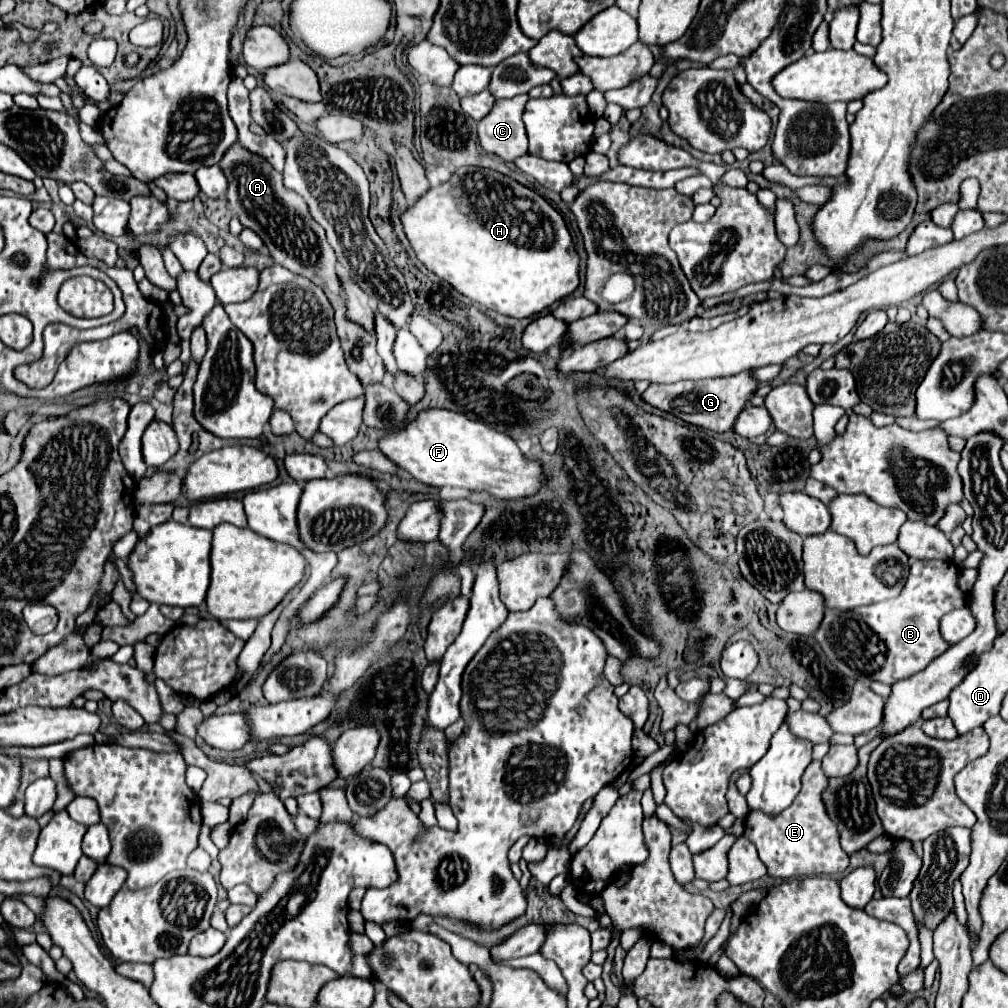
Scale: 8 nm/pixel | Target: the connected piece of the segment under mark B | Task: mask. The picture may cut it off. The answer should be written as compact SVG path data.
M915 560L909 580L893 600L853 608L851 612L825 610L825 618L815 632L829 662L849 678L867 678L893 684L929 666L941 652L949 650L939 632L943 614L963 608L965 594L957 586L959 566L953 560Z

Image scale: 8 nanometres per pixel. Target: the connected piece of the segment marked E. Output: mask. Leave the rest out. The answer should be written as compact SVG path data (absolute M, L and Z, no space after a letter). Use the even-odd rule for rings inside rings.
M813 760L803 774L803 788L795 802L777 816L765 816L765 812L749 812L745 818L743 836L749 838L757 850L761 862L767 866L767 874L773 878L835 874L849 866L849 856L839 844L839 832L833 820L829 820L823 790L829 786L821 762Z

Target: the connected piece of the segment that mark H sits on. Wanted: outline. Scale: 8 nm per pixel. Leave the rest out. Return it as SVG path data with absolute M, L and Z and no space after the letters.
M459 168L449 182L431 188L401 216L417 258L463 296L511 318L539 314L579 286L579 254L561 214L537 192L487 168Z

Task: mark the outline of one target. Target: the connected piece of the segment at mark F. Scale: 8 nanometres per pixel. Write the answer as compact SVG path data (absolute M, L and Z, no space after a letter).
M441 408L421 412L405 430L379 440L379 450L423 484L485 492L499 500L535 496L549 480L543 462L529 460L505 432L489 428L481 420L471 420L465 414Z

